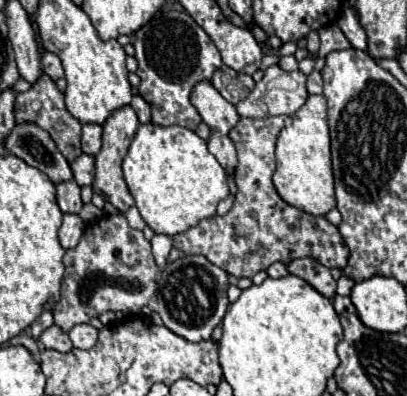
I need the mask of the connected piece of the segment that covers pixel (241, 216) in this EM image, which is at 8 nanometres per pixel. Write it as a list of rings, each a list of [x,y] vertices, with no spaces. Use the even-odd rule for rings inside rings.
[[[287,115],[265,117],[265,119],[247,119],[247,117],[239,119],[239,123],[229,131],[229,139],[237,147],[237,155],[239,155],[239,165],[237,165],[237,173],[235,173],[235,185],[237,185],[235,203],[231,207],[231,211],[227,213],[227,217],[203,219],[199,225],[191,227],[189,231],[175,235],[173,245],[177,249],[181,249],[185,255],[201,253],[211,263],[215,263],[217,267],[225,269],[227,273],[231,273],[235,277],[253,277],[257,271],[265,271],[275,261],[287,263],[287,259],[291,261],[291,259],[299,259],[299,257],[313,257],[313,259],[319,259],[325,267],[345,269],[347,259],[349,259],[349,247],[345,245],[339,229],[335,225],[331,225],[325,217],[309,215],[309,213],[285,203],[273,187],[271,175],[275,171],[275,141],[277,141],[279,131],[287,125],[287,121],[289,121]]]

